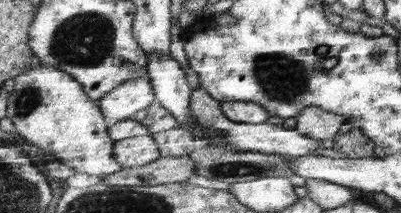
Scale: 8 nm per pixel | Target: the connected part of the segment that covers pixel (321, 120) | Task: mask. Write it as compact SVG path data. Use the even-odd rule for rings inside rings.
M311 106L305 108L296 117L296 121L296 128L302 134L308 135L320 142L326 139L333 140L333 137L337 137L341 125L348 121L348 119L345 116Z

